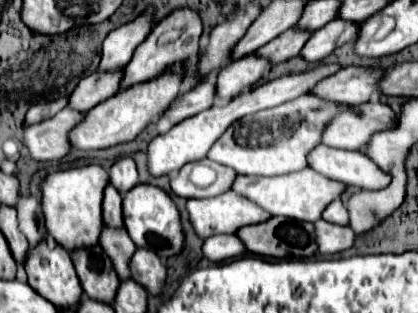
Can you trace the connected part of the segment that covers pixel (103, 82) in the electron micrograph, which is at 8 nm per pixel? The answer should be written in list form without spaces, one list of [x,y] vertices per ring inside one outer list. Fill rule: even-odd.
[[[122,70],[118,72],[94,72],[80,80],[76,90],[70,96],[68,106],[76,112],[88,112],[102,100],[114,96],[114,88],[118,88],[118,76],[122,76]]]

